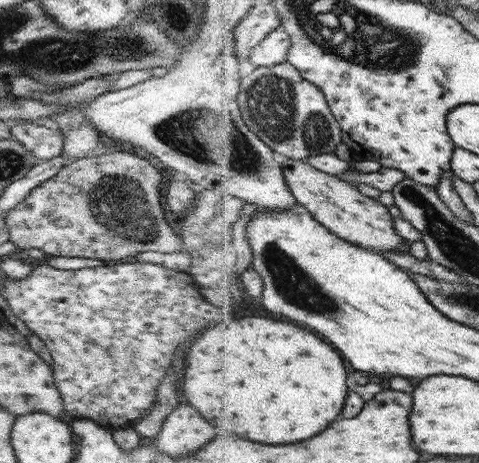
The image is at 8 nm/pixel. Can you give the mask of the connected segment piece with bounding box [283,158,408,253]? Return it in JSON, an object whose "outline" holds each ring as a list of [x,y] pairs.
{"outline":[[[283,159],[283,168],[299,204],[338,237],[376,253],[400,250],[404,248],[404,242],[408,242],[398,234],[396,218],[390,208],[378,199],[362,194],[355,183],[323,172],[306,160]]]}

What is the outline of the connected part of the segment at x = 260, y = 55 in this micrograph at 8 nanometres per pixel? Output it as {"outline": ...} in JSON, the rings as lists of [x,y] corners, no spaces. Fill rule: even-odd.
{"outline":[[[282,26],[276,29],[262,44],[259,44],[253,50],[250,54],[251,67],[278,66],[289,60],[292,47],[292,35]]]}

